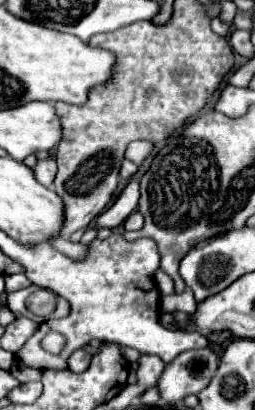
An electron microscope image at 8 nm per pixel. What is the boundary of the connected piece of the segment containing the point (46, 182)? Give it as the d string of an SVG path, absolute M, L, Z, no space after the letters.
M49 156L49 158L45 158L45 160L37 160L37 166L33 168L33 174L35 174L35 178L37 178L43 186L51 188L53 178L55 178L55 174L57 174L55 158Z

